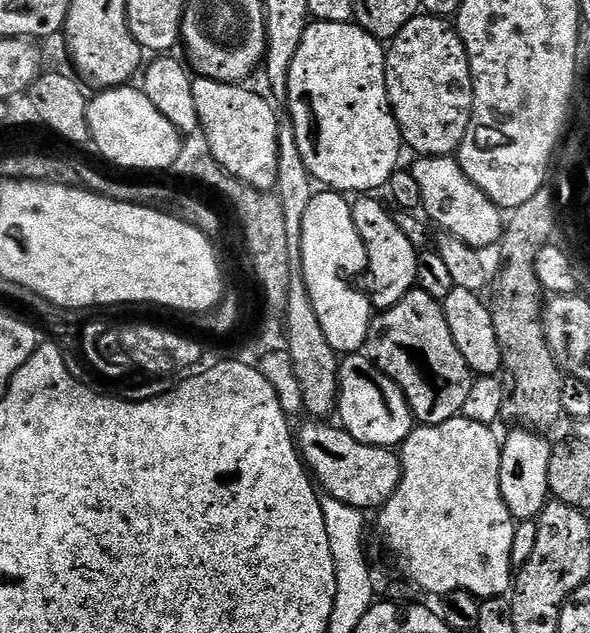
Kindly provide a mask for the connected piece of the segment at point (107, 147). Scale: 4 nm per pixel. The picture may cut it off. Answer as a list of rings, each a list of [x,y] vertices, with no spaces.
[[[135,86],[109,88],[94,93],[87,102],[89,130],[95,148],[111,164],[119,168],[144,168],[147,172],[159,172],[171,168],[183,152],[184,137],[149,102],[146,94]]]

